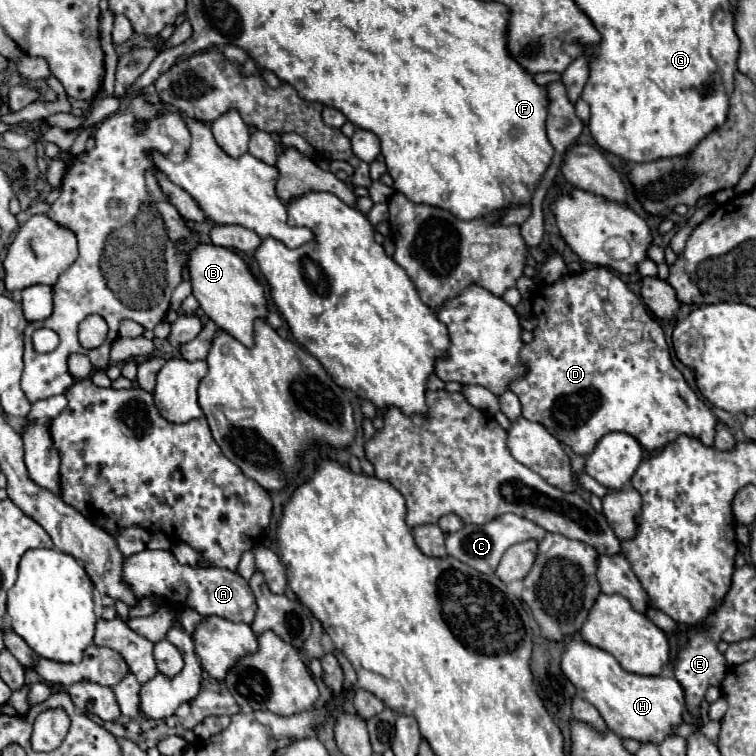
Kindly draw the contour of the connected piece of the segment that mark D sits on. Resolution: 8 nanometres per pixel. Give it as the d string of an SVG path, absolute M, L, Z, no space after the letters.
M590 268L580 274L568 274L556 284L538 286L530 302L538 326L534 340L520 352L528 364L528 374L510 384L526 420L546 426L550 434L582 456L592 454L598 440L608 432L626 432L648 452L664 448L664 444L670 444L682 434L698 438L704 446L714 446L716 416L672 364L660 324L614 272L608 268Z

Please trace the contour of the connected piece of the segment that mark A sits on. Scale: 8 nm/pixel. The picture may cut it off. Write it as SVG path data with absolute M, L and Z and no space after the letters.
M144 550L136 556L124 558L122 580L134 592L134 596L158 596L163 601L182 604L184 608L196 610L200 616L220 616L232 622L250 624L256 614L256 602L248 582L232 570L226 568L200 568L182 566L168 550Z

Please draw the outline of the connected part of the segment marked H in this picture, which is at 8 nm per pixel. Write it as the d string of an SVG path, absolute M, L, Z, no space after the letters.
M572 638L562 654L562 670L566 678L576 686L578 696L594 704L600 716L606 720L608 728L616 732L622 740L638 740L642 744L660 744L664 738L674 736L676 728L684 724L686 698L680 682L666 676L640 676L626 672L612 654L594 648L584 640Z

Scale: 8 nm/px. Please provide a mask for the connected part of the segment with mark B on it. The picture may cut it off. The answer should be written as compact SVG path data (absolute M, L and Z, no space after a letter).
M180 242L178 248L190 254L188 268L192 294L200 302L206 316L214 320L220 330L236 336L242 344L252 344L252 324L256 322L256 316L268 314L268 302L264 296L264 286L252 274L250 266L232 250L214 244L198 244L196 248L190 248L186 242Z

